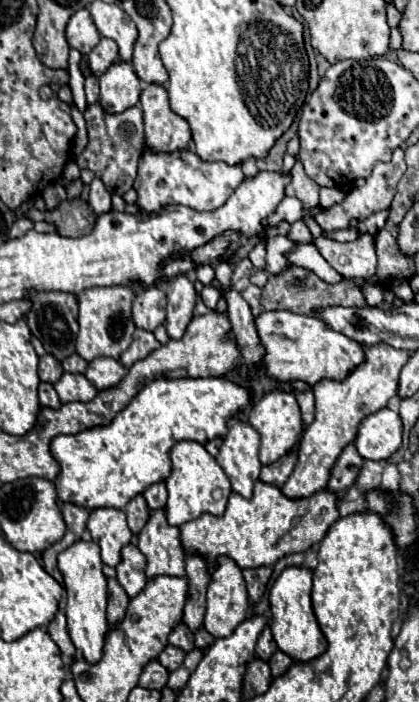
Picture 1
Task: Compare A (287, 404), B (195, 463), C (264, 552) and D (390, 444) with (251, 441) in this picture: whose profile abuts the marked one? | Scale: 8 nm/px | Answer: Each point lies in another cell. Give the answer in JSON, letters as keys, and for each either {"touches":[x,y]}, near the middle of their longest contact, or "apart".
{"A":{"touches":[260,442]},"B":{"touches":[224,472]},"C":{"touches":[245,496]},"D":"apart"}

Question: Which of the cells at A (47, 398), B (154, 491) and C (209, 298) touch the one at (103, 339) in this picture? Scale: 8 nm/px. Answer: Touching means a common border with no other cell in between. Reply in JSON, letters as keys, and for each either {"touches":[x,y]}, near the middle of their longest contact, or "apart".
{"A":"apart","B":"apart","C":"apart"}

